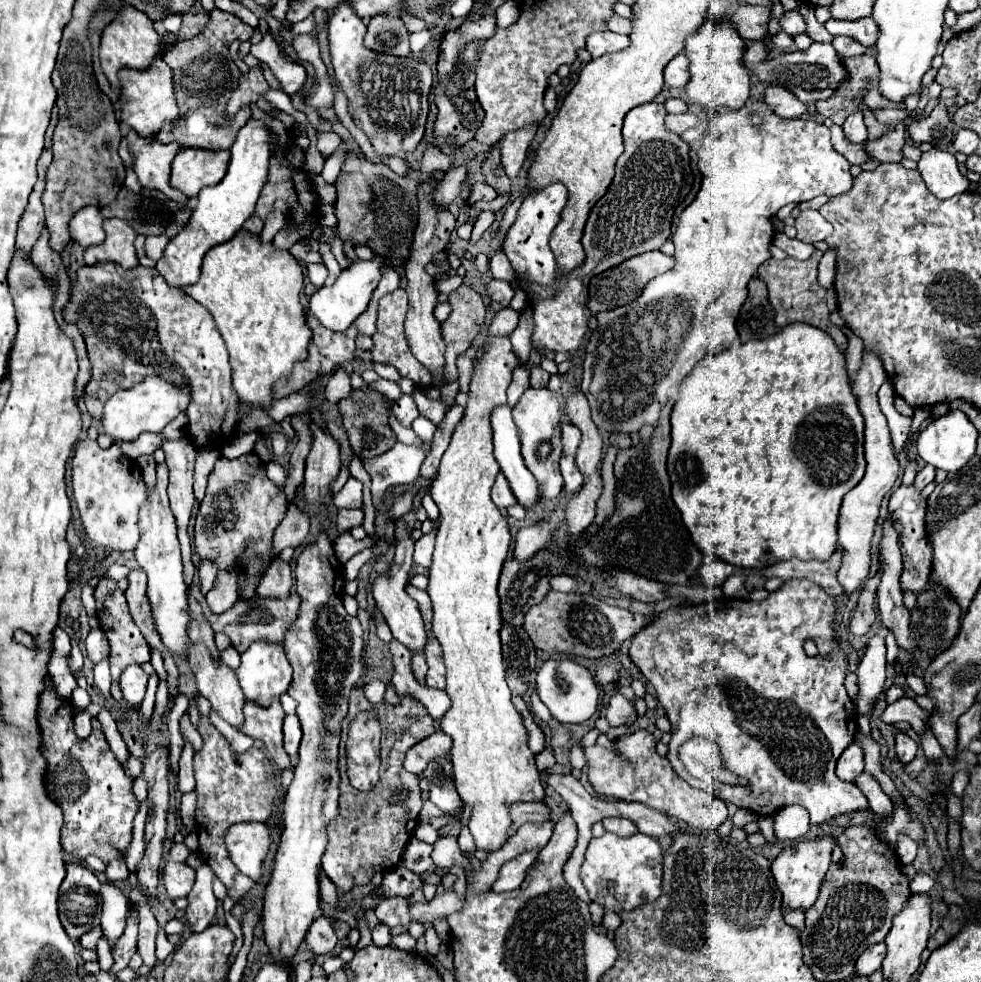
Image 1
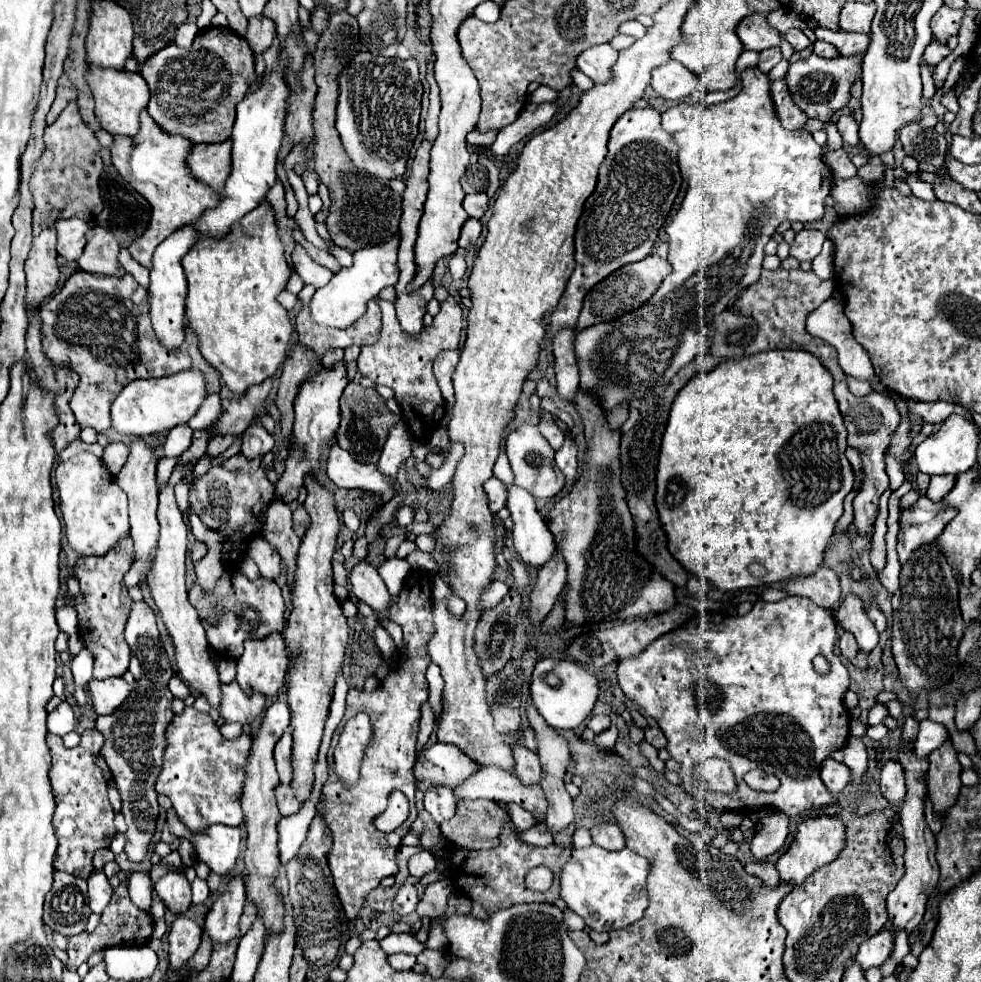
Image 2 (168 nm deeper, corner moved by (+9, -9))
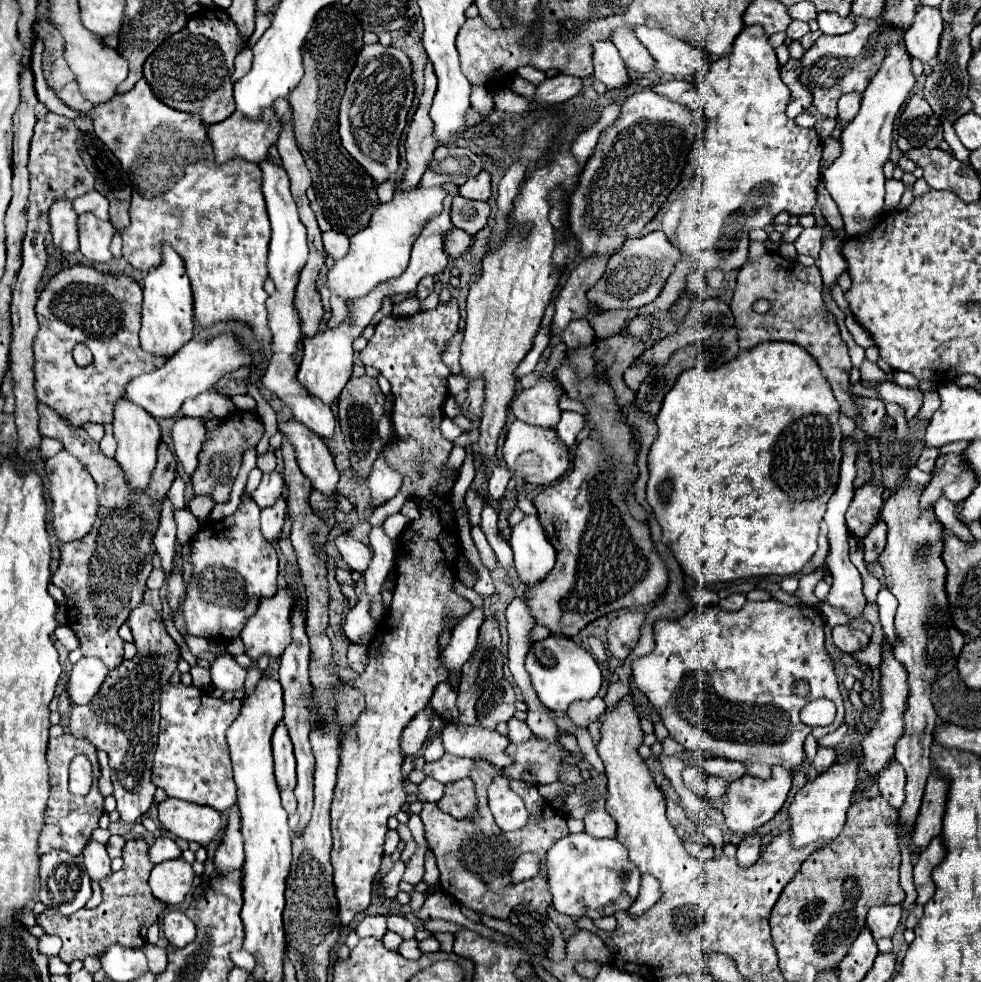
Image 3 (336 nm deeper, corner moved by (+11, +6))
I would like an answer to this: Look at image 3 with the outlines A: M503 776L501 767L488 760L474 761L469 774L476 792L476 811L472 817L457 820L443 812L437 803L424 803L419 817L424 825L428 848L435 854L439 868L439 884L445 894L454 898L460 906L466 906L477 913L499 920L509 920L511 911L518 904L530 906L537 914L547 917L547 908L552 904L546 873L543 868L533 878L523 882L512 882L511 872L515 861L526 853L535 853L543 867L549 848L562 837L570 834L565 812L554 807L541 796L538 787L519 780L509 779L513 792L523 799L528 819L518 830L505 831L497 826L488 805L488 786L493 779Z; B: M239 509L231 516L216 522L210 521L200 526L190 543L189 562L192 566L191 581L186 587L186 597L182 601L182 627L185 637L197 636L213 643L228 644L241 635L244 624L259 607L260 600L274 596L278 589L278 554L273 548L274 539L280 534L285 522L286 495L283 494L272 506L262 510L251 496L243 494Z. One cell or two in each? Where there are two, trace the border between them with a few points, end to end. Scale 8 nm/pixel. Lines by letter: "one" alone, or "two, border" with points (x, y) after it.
A: one
B: two, border (261, 510), (259, 513), (260, 533), (271, 541)

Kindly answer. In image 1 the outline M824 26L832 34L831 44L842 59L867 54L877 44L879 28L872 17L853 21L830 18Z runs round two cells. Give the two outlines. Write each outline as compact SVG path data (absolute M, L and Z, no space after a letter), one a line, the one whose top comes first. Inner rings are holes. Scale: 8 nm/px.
M872 17L853 21L830 18L824 26L832 36L852 38L869 51L874 50L875 44L877 44L879 28Z
M833 36L831 44L842 59L862 56L862 54L867 54L867 52L869 52L860 42L846 36Z

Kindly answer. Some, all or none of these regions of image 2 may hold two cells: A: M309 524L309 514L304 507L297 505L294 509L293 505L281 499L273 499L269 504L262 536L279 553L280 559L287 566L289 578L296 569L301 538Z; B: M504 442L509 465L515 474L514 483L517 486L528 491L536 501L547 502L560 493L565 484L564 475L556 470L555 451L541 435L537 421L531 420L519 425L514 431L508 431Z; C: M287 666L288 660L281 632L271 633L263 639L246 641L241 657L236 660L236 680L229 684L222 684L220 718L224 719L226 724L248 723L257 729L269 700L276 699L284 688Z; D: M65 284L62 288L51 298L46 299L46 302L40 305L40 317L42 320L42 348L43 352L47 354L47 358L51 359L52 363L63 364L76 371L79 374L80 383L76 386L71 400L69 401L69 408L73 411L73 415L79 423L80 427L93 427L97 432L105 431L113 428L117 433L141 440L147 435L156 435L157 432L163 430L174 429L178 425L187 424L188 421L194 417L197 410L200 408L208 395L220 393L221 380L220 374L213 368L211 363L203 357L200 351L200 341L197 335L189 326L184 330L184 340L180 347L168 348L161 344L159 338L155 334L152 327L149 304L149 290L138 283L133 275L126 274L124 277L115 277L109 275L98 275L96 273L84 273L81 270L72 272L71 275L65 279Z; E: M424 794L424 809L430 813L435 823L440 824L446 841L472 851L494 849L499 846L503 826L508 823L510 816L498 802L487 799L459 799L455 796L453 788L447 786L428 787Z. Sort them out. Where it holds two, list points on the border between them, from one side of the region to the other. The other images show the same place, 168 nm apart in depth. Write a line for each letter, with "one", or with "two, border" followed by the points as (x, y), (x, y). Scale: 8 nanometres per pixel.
A: two, border (295, 509), (291, 514), (292, 528), (300, 538)
B: one
C: two, border (236, 680), (235, 682), (246, 694), (258, 692), (269, 699)
D: two, border (207, 396), (202, 374), (196, 368), (131, 380), (109, 407), (111, 427)
E: two, border (459, 799), (454, 815), (440, 824)

